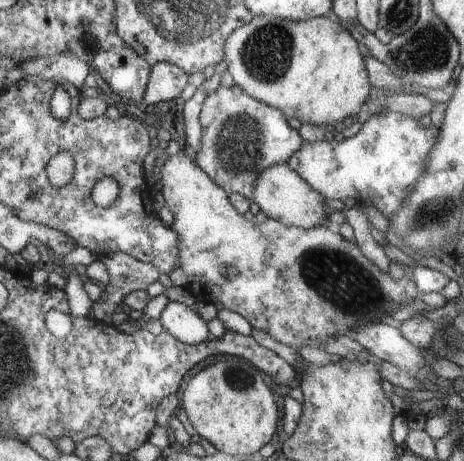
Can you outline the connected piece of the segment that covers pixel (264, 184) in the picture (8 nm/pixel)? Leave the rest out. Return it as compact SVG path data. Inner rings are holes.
M276 164L260 172L259 178L256 179L255 195L251 201L256 202L269 219L283 221L292 227L309 229L325 226L328 222L330 210L326 206L327 198L316 192L316 189L288 164Z

